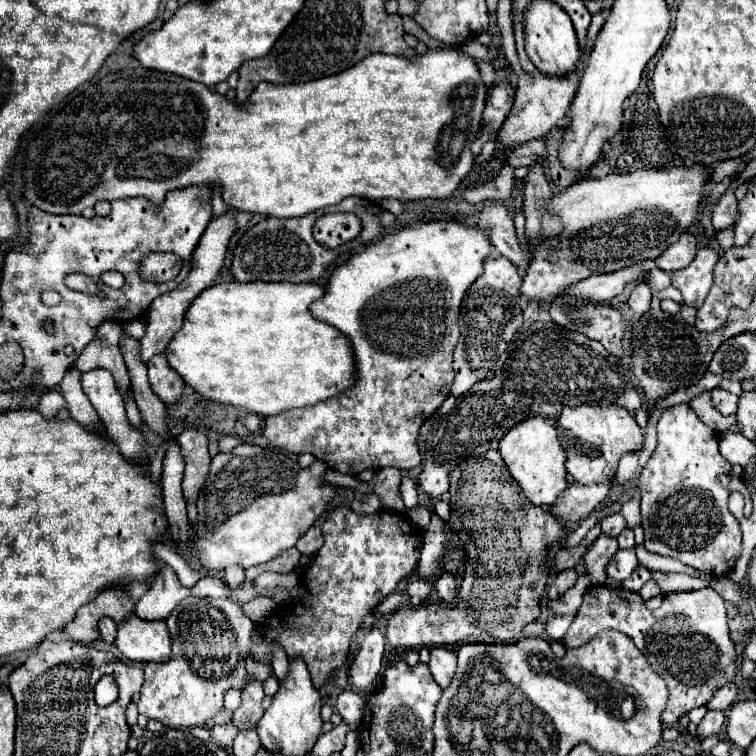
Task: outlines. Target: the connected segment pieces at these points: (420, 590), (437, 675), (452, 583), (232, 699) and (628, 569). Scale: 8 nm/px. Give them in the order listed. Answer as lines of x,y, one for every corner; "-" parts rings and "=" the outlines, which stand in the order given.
416,580
416,582
410,582
406,590
410,596
418,596
420,600
426,600
434,592
434,584
430,580
=
432,648
428,666
430,666
432,678
436,680
436,684
440,688
446,688
456,670
456,654
448,648
=
442,572
436,580
436,592
438,592
438,598
446,604
454,602
456,600
456,580
452,574
448,572
=
230,688
230,690
224,694
224,708
234,712
238,706
240,706
240,690
=
620,548
616,552
616,556
608,562
606,576
622,582
636,570
636,566
638,566
638,560
636,560
636,554
634,554
634,548
628,548
628,550

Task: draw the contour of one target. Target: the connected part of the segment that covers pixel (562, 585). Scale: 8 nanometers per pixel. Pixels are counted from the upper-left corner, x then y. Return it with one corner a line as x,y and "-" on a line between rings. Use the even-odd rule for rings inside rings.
574,568
562,570
562,572
556,576
556,580
550,584
550,588
548,588
548,598
550,598
550,600
560,598
568,588
572,588
572,586
576,584
576,580
578,580
578,572
576,572

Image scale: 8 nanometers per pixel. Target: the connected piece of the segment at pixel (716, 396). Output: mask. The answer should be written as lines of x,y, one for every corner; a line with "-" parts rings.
714,388
712,390
712,404
716,410
720,410
720,414
724,416
730,416
736,412
736,406
738,406
738,396
722,390
722,388

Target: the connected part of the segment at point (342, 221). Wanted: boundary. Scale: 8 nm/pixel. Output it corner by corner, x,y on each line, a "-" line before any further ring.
326,214
314,224
314,238
326,248
336,248
358,236
360,230
362,224
354,214

